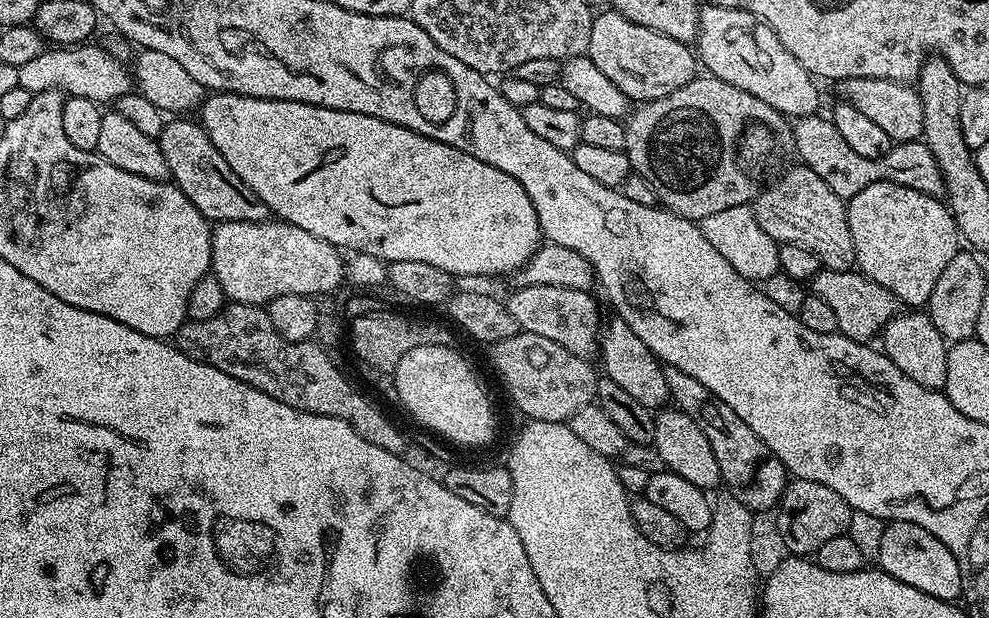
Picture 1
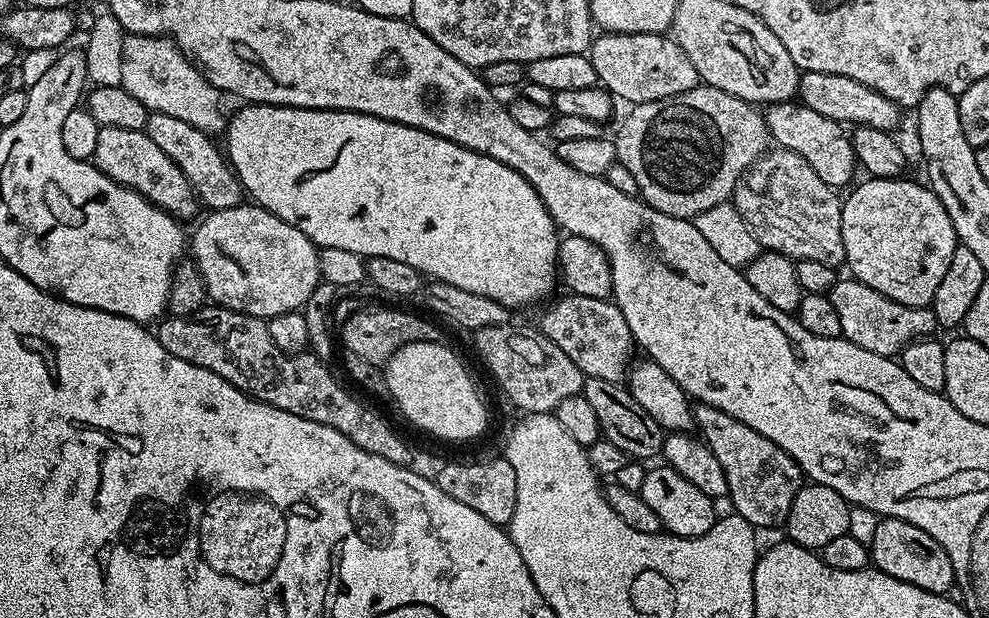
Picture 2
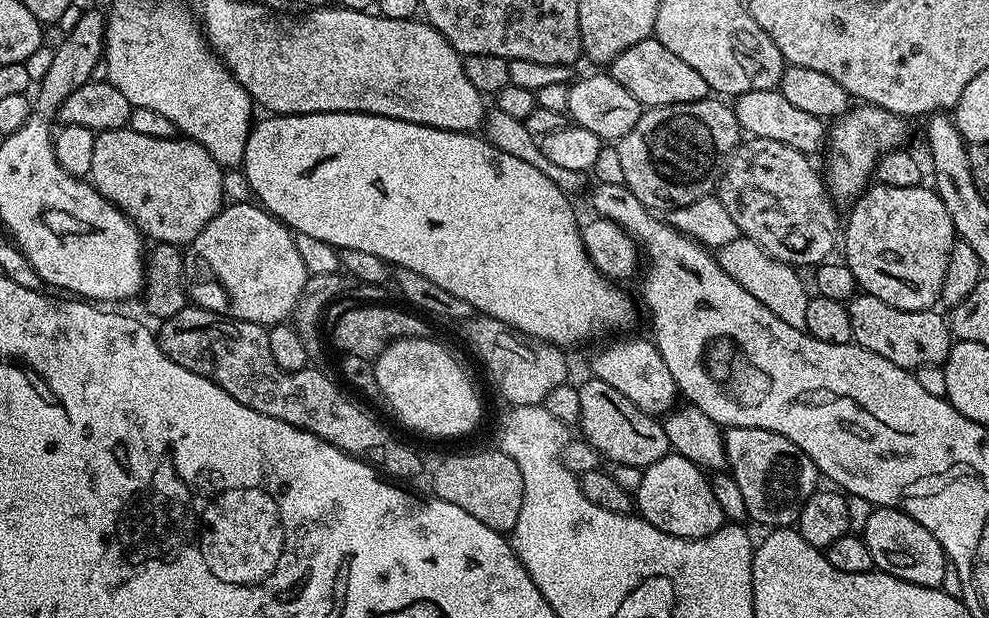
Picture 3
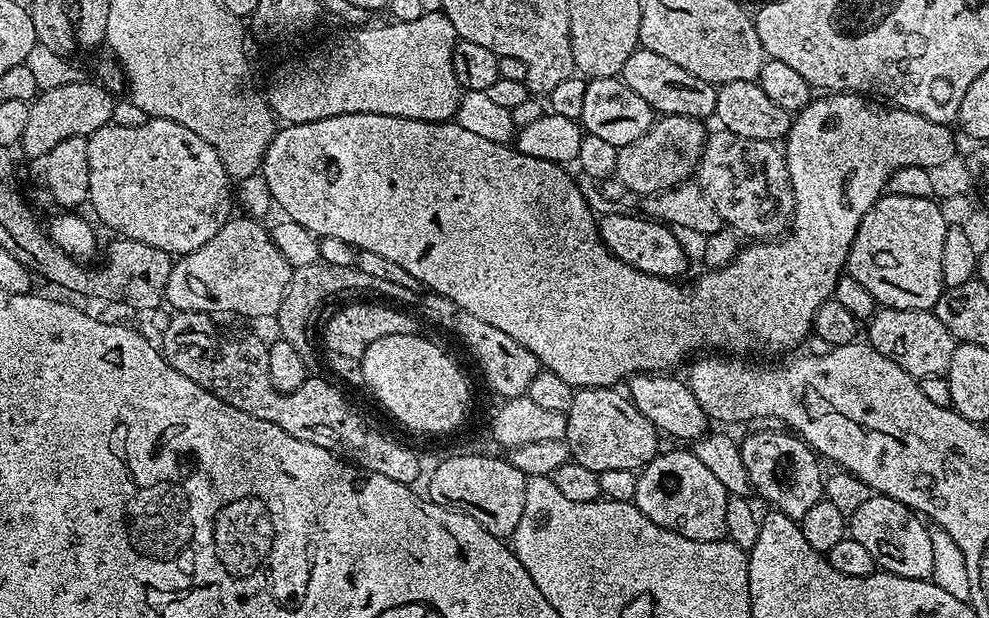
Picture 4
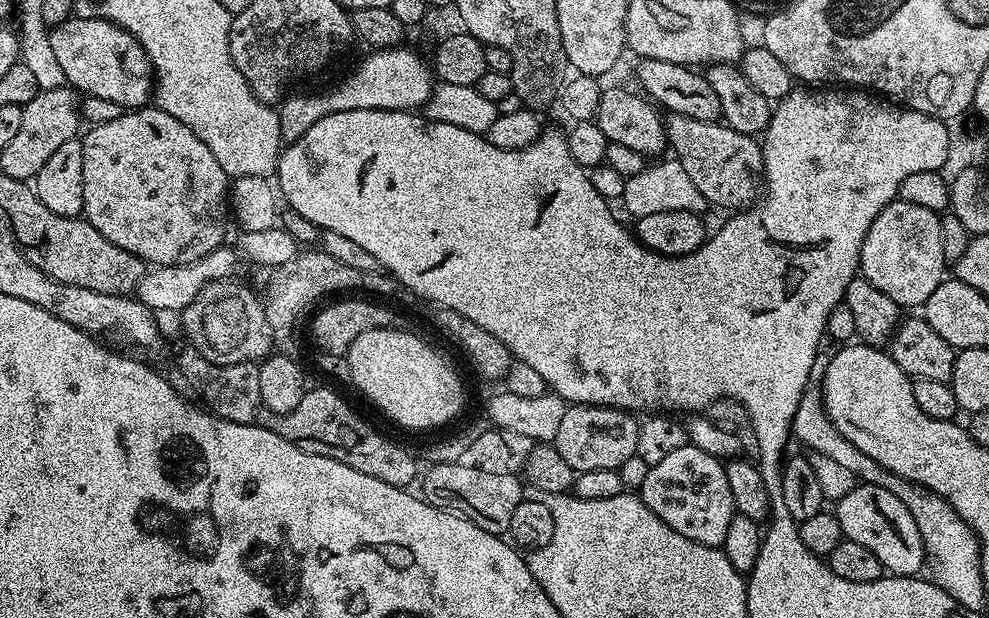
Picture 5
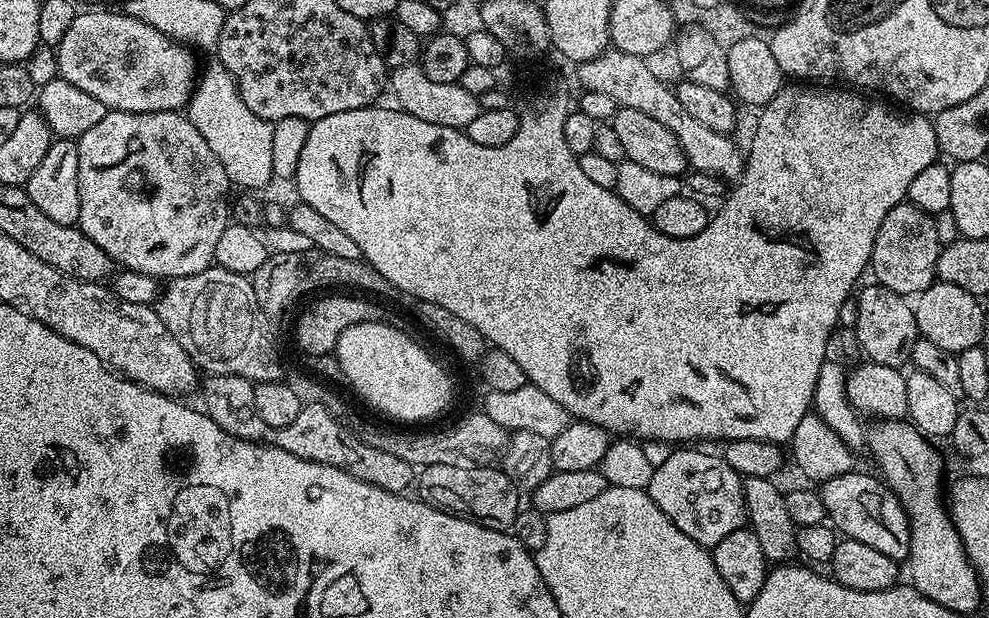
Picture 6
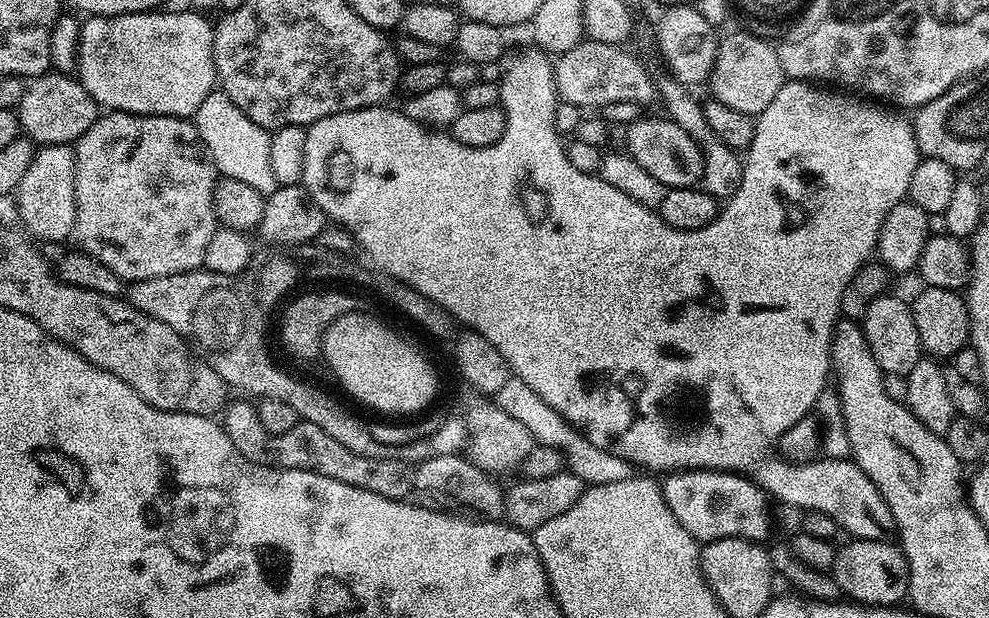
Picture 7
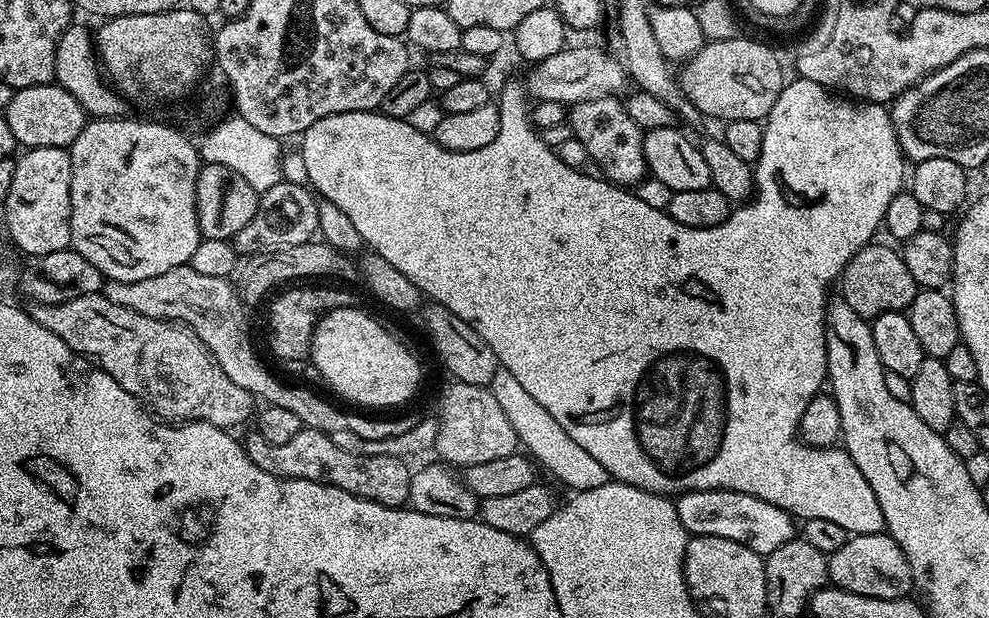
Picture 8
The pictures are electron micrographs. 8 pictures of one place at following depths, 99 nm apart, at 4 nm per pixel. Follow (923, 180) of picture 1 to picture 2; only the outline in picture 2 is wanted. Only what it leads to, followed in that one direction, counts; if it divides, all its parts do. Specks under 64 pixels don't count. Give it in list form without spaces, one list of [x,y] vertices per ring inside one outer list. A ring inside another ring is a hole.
[[[799,102],[770,104],[762,113],[773,145],[798,154],[798,158],[806,158],[806,162],[814,166],[814,174],[818,174],[818,178],[822,178],[822,182],[834,190],[847,189],[853,183],[852,175],[858,172],[858,165],[845,125],[825,118],[815,110],[810,110],[810,106]]]

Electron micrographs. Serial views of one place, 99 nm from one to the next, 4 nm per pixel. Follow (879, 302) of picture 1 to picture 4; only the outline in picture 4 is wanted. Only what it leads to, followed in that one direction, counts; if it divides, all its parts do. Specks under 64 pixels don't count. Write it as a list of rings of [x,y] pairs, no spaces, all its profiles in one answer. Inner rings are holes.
[[[881,307],[867,321],[866,342],[871,348],[878,350],[882,358],[890,358],[896,368],[906,370],[906,374],[917,381],[925,380],[927,376],[947,376],[950,358],[958,343],[950,330],[946,330],[946,326],[938,322],[935,311],[926,308],[910,310],[886,307]]]

